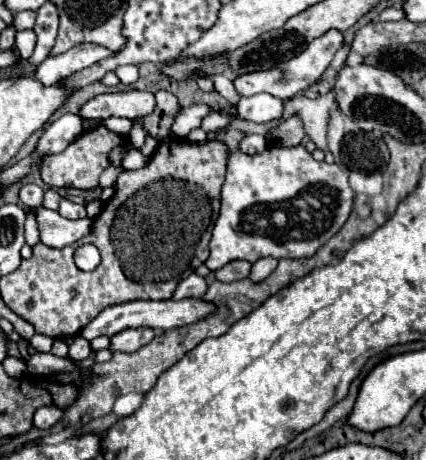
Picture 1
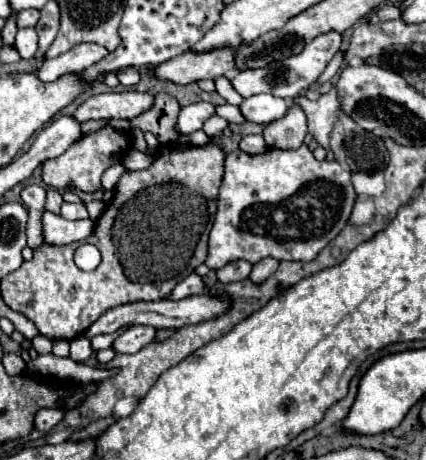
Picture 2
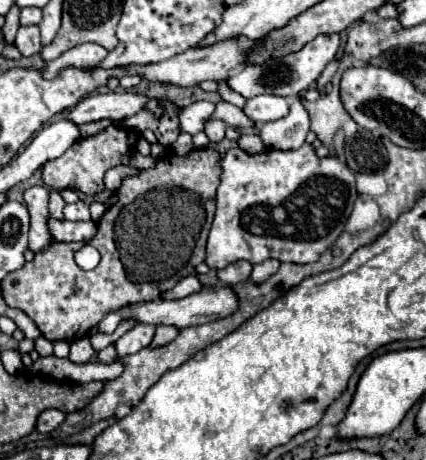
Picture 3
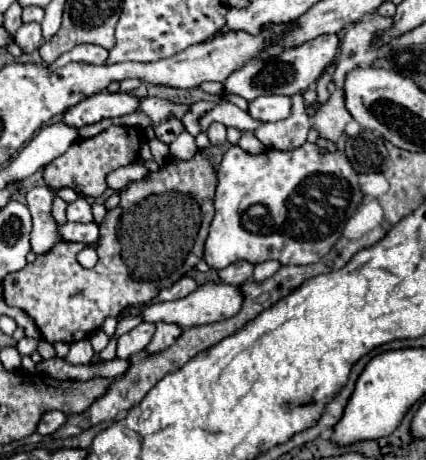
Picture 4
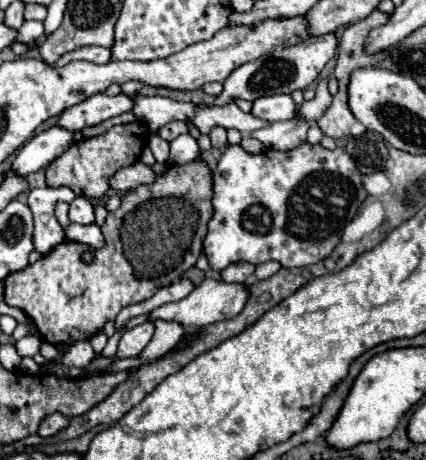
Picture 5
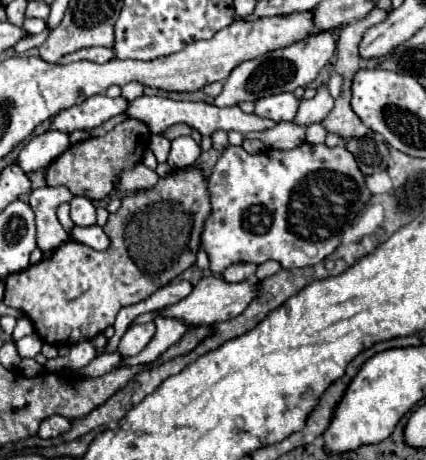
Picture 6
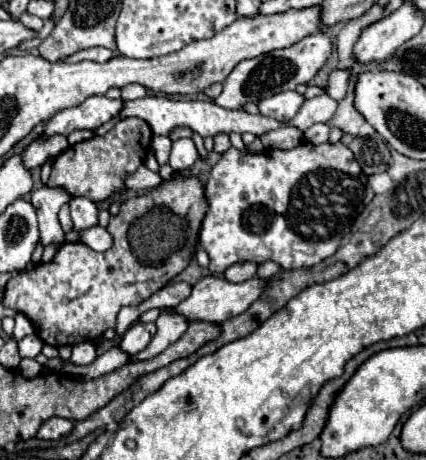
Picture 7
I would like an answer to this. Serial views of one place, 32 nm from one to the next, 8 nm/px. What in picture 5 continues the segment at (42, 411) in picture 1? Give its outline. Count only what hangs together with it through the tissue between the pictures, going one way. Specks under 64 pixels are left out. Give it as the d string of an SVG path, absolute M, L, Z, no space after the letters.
M54 412L52 416L46 416L46 418L40 422L38 434L40 434L42 438L48 438L48 436L54 436L56 432L60 432L60 430L64 430L64 428L68 428L68 418L62 416L62 414L58 414L58 412Z

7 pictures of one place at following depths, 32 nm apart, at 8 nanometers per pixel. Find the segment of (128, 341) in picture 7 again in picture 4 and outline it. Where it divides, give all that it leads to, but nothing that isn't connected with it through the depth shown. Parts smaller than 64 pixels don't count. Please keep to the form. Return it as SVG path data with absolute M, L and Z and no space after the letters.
M142 322L134 330L122 334L118 338L118 358L136 356L138 352L142 352L148 346L152 336L154 336L154 324L148 324L148 322Z

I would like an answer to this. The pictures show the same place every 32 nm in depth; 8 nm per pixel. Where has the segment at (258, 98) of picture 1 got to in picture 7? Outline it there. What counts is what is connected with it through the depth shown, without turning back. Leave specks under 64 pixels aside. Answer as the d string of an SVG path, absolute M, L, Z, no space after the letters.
M288 90L288 92L274 94L270 98L264 98L258 104L258 108L260 108L260 114L284 122L284 120L290 120L290 118L294 118L298 114L304 100L306 98L302 94L298 94L296 90Z

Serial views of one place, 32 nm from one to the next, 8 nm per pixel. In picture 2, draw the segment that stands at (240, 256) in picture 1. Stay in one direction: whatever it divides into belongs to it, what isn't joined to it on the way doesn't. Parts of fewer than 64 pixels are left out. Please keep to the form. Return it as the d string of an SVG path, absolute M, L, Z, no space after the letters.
M306 144L296 150L268 148L256 156L250 156L240 148L232 150L224 160L224 178L218 192L218 212L210 230L206 266L218 270L236 260L256 264L264 258L312 262L342 232L354 202L356 190L352 186L352 172L344 170L336 160L318 162Z

